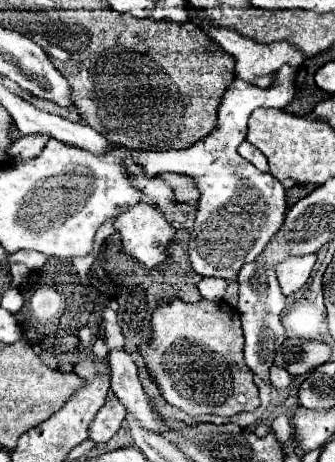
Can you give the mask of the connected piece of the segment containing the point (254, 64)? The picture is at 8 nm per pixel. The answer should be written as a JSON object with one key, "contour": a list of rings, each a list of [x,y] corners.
{"contour":[[[204,26],[202,28],[212,40],[216,40],[228,54],[232,54],[234,58],[236,58],[236,76],[238,78],[242,78],[244,82],[248,82],[248,84],[254,84],[254,80],[258,78],[258,76],[264,76],[264,74],[274,74],[276,70],[280,70],[284,64],[288,64],[288,66],[294,66],[294,68],[298,68],[298,66],[302,66],[302,62],[304,62],[304,54],[300,52],[300,48],[298,46],[294,46],[292,42],[272,42],[272,44],[258,44],[258,42],[250,42],[250,38],[246,38],[246,36],[242,36],[242,34],[238,34],[238,32],[234,32],[234,30],[230,30],[230,28],[220,28],[220,26]]]}

